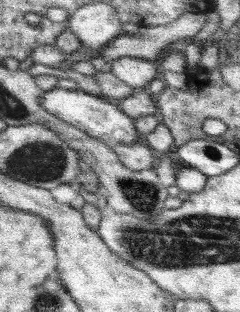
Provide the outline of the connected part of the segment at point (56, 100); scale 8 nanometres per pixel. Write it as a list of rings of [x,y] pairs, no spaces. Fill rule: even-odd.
[[[55,87],[50,91],[45,91],[40,96],[40,105],[52,113],[56,117],[63,119],[66,123],[70,123],[80,129],[80,131],[100,140],[109,141],[112,145],[116,144],[132,144],[134,142],[143,141],[143,136],[138,132],[137,121],[125,114],[114,104],[111,104],[100,96],[86,93],[80,89],[66,90],[64,88]]]

